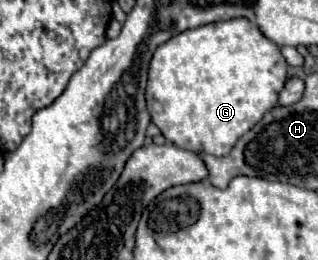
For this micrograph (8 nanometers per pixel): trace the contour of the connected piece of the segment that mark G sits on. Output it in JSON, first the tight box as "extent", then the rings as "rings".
{"extent":[146,18,288,156],"rings":[[[234,18],[212,22],[180,32],[156,48],[148,68],[146,106],[152,116],[152,124],[156,124],[164,138],[174,146],[190,152],[226,156],[234,142],[248,132],[268,108],[276,106],[278,94],[288,78],[286,70],[288,64],[280,54],[278,44],[262,36],[262,32],[248,20]]]}

